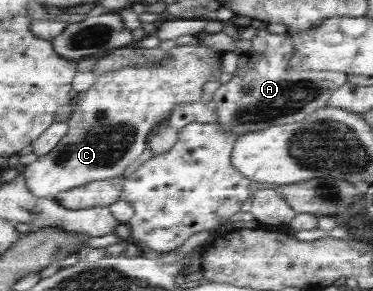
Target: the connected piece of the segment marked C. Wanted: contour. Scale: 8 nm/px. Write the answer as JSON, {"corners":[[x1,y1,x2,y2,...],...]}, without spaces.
{"corners":[[204,46,175,47,170,66,123,68,114,72,107,72,95,77,95,83,86,91,75,96,75,109,68,119,68,130,57,142,57,145,37,159,25,166,22,177,29,194,39,198,54,198,58,193,79,188,93,181,117,179,143,153,148,145,147,137,155,125,167,122,173,105,181,101,197,101,202,97,201,89,207,81,209,72,222,73,222,55]]}

